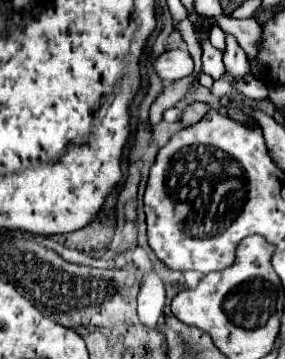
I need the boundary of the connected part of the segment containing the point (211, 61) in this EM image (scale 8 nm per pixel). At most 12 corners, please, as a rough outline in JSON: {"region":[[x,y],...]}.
{"region":[[202,41],[202,71],[214,81],[226,75],[222,53]]}

